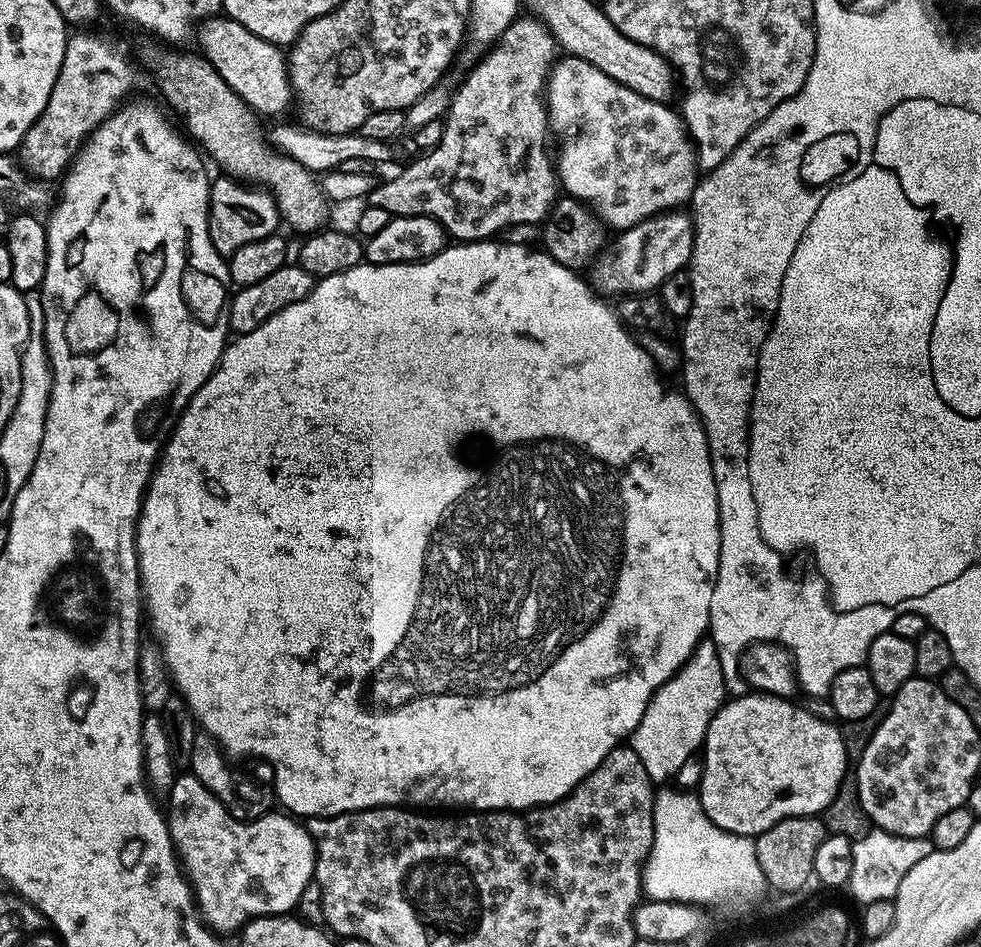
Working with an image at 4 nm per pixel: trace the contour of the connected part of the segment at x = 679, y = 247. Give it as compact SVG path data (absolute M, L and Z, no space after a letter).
M673 210L663 215L650 217L642 221L633 228L627 228L621 231L616 237L616 245L612 249L601 251L596 256L594 263L591 265L592 276L590 275L590 284L601 297L616 296L623 298L637 294L652 294L659 289L660 284L670 274L682 272L687 269L688 260L692 257L692 217L683 211Z

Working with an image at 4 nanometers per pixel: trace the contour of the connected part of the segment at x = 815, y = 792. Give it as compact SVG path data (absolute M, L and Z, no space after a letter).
M753 691L729 699L720 707L718 714L714 714L704 739L704 773L698 787L702 810L706 810L714 826L730 834L755 838L788 816L823 813L838 794L840 783L850 772L848 748L844 745L845 733L840 733L832 720L824 720L807 707L799 708L794 703L791 699Z

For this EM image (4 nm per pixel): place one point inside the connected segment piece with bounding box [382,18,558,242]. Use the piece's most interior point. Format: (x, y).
(490, 170)

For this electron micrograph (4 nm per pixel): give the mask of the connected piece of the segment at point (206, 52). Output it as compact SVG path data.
M213 14L199 21L194 32L194 40L195 36L197 42L200 43L200 48L198 47L199 55L208 60L210 66L214 66L214 70L230 86L230 90L239 94L261 117L272 116L275 112L282 111L287 104L289 107L290 85L288 83L286 56L277 45L258 38L258 34L250 34L250 30L246 30L246 26L234 22L223 14Z

